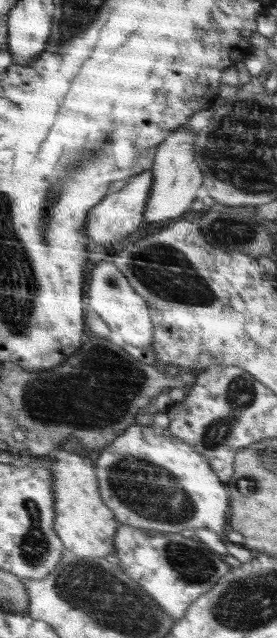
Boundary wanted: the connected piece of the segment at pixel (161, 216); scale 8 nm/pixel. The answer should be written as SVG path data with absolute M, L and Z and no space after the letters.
M187 123L176 128L158 144L151 169L154 181L152 181L147 209L144 212L144 219L142 219L144 224L178 219L180 215L190 209L196 200L196 191L203 185L204 176L202 176L194 155L196 133L186 127L188 127Z

